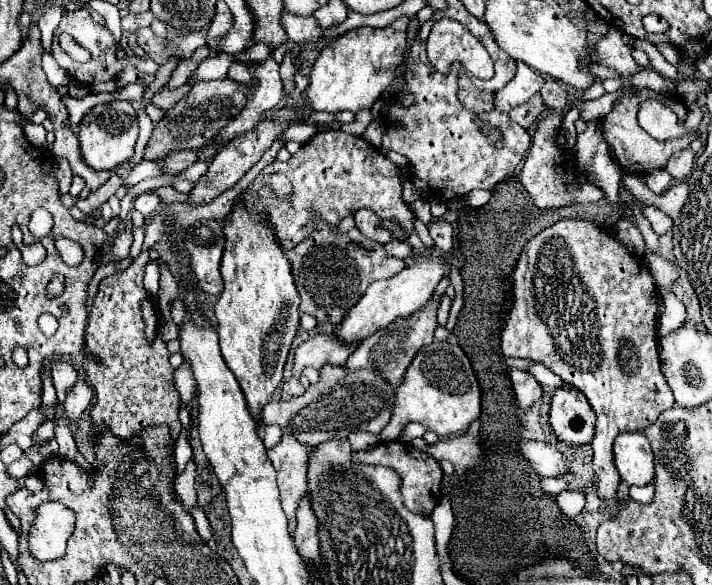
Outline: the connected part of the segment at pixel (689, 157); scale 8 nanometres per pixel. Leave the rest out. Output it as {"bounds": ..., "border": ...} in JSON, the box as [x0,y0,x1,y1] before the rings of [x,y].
{"bounds":[666,149,694,179],"border":[[[682,149],[682,151],[676,151],[668,163],[666,163],[666,171],[674,177],[674,179],[684,179],[690,171],[692,171],[692,165],[694,165],[694,153],[692,149]]]}

